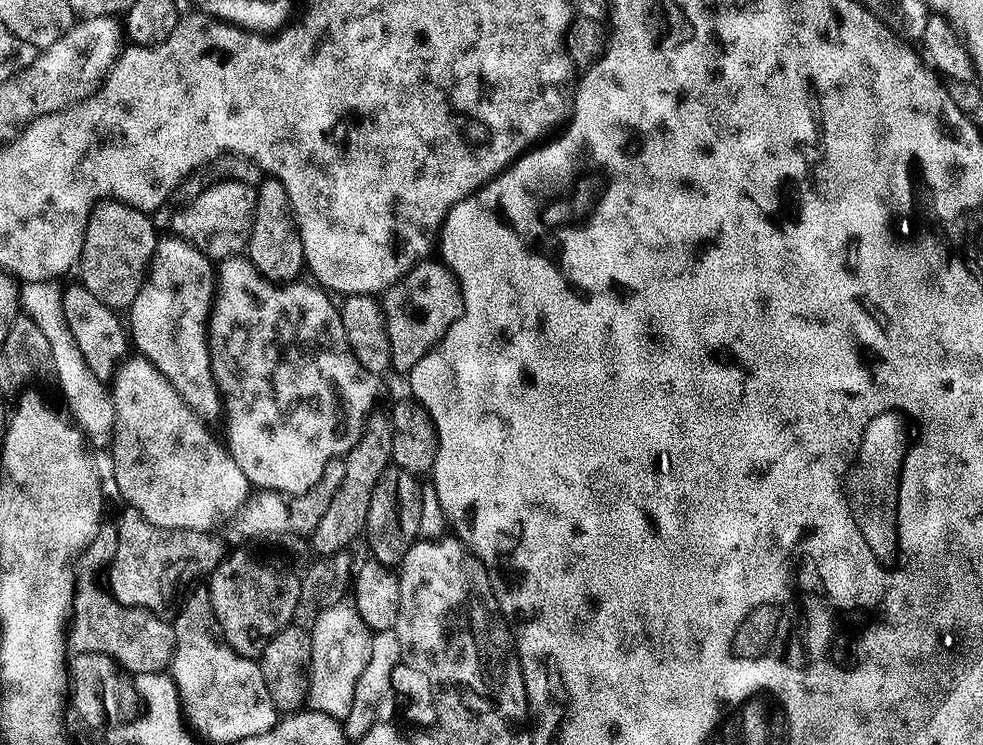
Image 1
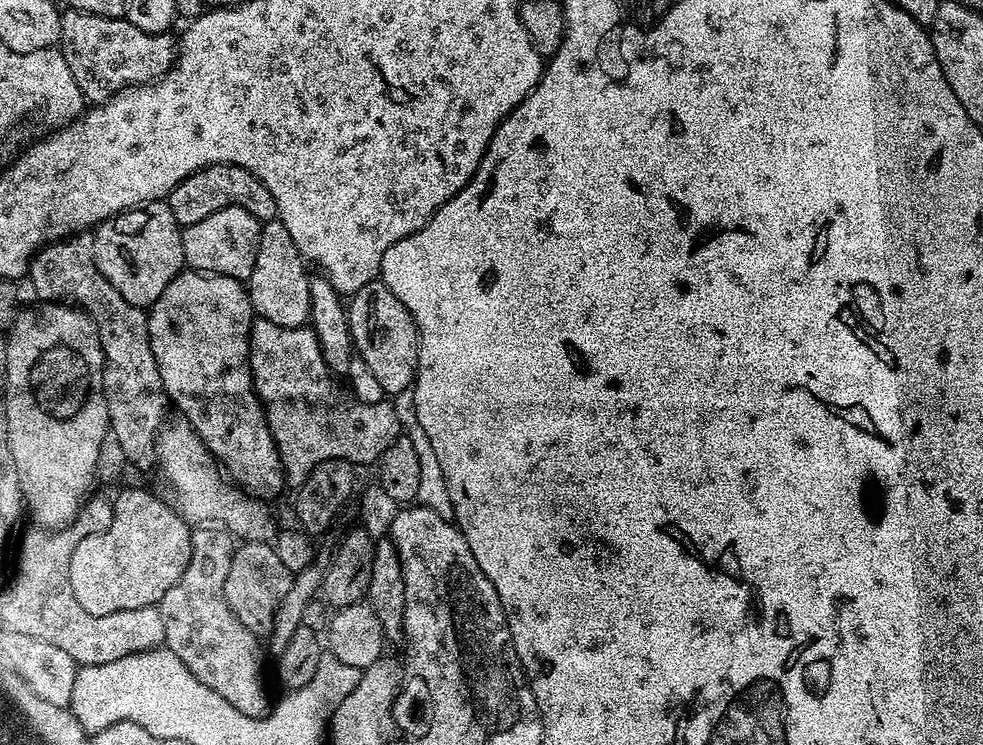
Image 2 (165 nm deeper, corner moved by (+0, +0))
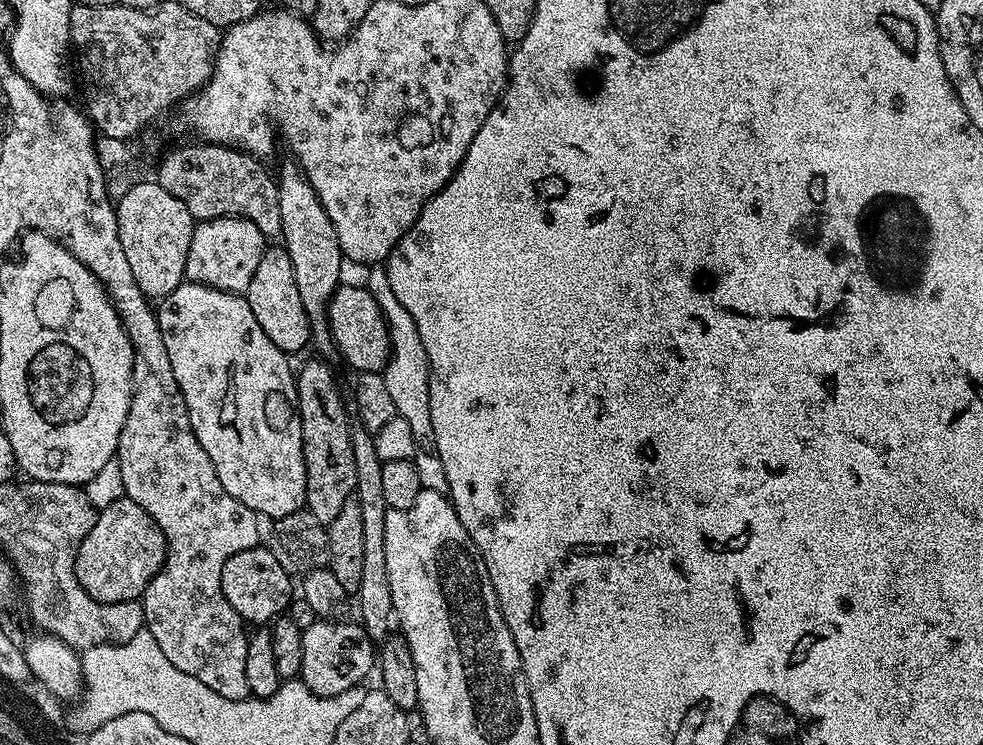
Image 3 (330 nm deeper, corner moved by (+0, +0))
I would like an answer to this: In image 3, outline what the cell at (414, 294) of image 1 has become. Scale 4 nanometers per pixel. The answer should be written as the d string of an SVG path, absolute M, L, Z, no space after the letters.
M367 287L337 288L328 304L328 325L332 331L335 347L344 355L344 360L353 368L353 373L383 373L384 367L388 364L388 355L392 352L390 334L386 318Z

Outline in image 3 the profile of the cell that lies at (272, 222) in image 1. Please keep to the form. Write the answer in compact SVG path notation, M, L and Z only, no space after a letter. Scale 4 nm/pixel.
M283 246L265 247L262 262L258 262L254 278L250 278L246 295L250 310L254 310L254 318L258 318L258 326L262 326L266 338L270 338L278 350L293 354L309 347L312 328L308 325L308 315L302 306L302 294L298 294L298 282L294 282L294 266L290 263L290 254Z

